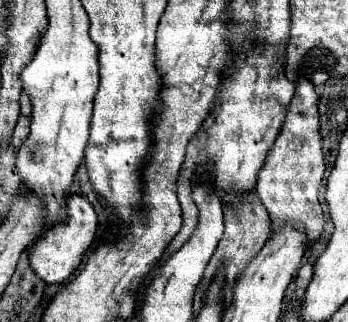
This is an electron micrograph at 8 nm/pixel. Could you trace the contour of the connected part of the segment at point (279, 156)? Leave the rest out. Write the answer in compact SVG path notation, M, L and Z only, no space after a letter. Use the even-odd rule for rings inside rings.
M300 78L296 82L296 92L288 104L288 112L284 118L284 124L280 128L280 134L274 142L274 146L268 150L268 156L264 160L264 166L258 174L258 184L256 184L256 194L260 196L262 204L268 208L270 218L272 218L272 228L280 228L280 226L296 226L296 228L304 228L308 232L310 242L318 240L322 230L324 230L324 214L322 214L322 206L318 200L318 192L320 192L320 184L322 184L322 176L324 176L324 156L322 156L322 136L320 136L320 108L318 108L318 100L320 96L314 90L314 84L308 82L306 78Z

